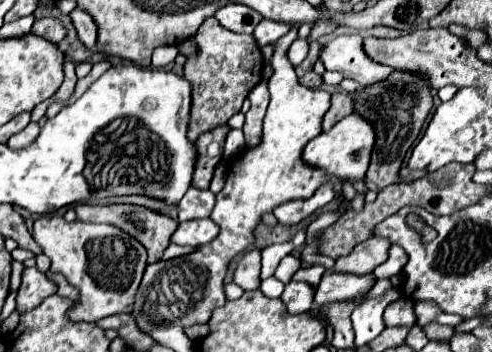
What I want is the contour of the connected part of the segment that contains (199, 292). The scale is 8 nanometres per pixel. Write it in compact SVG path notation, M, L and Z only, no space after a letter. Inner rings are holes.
M294 25L284 37L280 37L274 43L276 45L274 55L272 55L272 69L274 71L272 71L272 77L268 79L270 105L268 105L268 111L266 111L266 117L264 117L262 143L254 149L246 149L244 153L240 153L242 157L236 157L232 161L230 173L226 177L226 185L216 195L216 205L212 209L210 219L220 225L218 237L214 241L210 241L208 245L202 245L196 253L176 257L176 259L170 259L170 261L158 261L158 263L146 267L144 279L142 279L140 289L136 293L136 303L134 303L134 313L132 313L142 331L152 331L154 327L170 325L170 323L178 323L182 327L190 327L190 325L196 325L196 323L208 323L210 317L212 317L212 311L216 307L222 307L224 301L226 301L224 299L224 289L218 287L218 269L228 269L230 259L252 245L256 225L260 223L262 215L270 213L276 205L282 205L282 203L292 201L292 199L310 197L324 183L334 185L336 195L342 197L342 207L348 205L348 201L342 193L342 183L338 183L338 179L330 179L330 175L326 175L324 171L318 171L316 167L310 167L302 159L302 151L304 151L306 143L322 133L322 115L330 109L330 93L326 93L322 89L308 89L308 87L302 87L298 83L298 77L294 73L294 65L288 61L288 47L296 37L298 37L298 25Z

